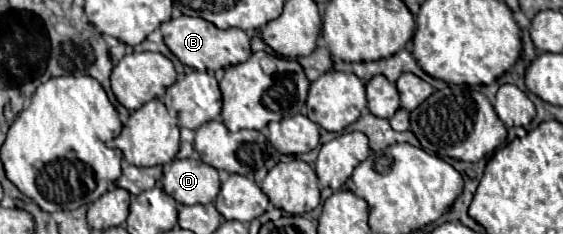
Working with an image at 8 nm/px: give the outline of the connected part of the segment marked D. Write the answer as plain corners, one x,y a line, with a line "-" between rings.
175,159
165,165
163,189
177,203
211,203
219,193
217,169
195,159

